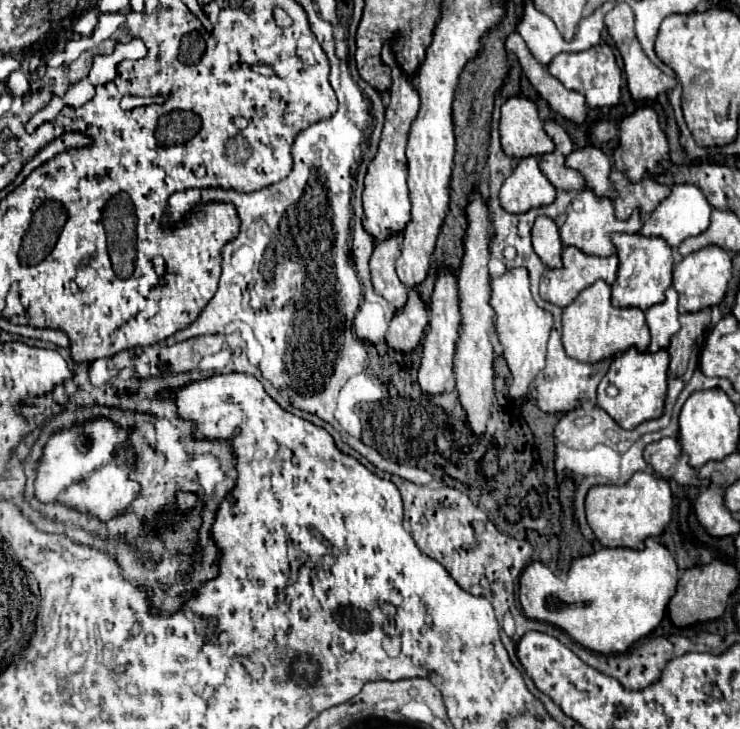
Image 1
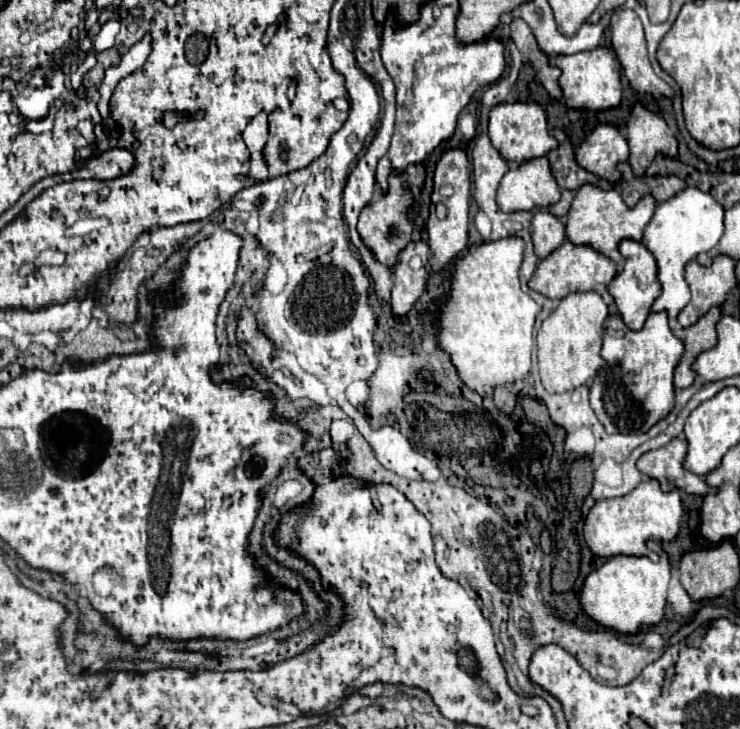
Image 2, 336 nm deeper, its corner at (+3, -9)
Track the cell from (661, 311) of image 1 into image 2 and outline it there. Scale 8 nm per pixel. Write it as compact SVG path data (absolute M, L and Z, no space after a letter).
M685 188L675 198L669 198L667 202L657 204L655 216L651 218L643 234L643 244L651 250L651 254L657 260L659 282L663 286L663 292L653 302L651 310L655 312L667 310L671 320L677 318L677 314L691 300L689 286L683 278L685 264L697 258L701 252L711 250L721 236L723 236L723 206L711 194L701 192L699 188Z

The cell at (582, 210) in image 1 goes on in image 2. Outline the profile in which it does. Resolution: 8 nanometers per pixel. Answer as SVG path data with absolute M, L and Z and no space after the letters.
M583 184L579 190L577 190L577 196L571 204L571 210L567 214L567 238L573 242L573 244L589 244L593 246L597 252L605 254L607 258L611 258L613 262L623 262L621 254L619 254L619 242L625 240L625 238L631 238L631 240L641 240L643 236L643 230L645 226L649 224L649 220L653 218L655 214L655 198L651 198L651 194L643 196L633 208L629 208L621 194L615 192L615 190L601 190L599 186L593 186L593 184Z

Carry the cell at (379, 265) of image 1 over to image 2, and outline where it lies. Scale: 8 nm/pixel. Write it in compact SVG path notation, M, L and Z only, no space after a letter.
M423 164L407 166L407 170L395 174L395 170L389 176L389 190L381 194L375 202L369 202L361 214L359 214L359 224L357 230L363 238L363 242L373 250L379 262L385 266L393 268L397 264L397 254L411 242L415 222L413 222L413 212L417 204L417 196L421 196L421 190L425 188L425 168Z

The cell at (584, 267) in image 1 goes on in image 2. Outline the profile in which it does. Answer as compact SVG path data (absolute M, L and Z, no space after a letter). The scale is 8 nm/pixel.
M565 240L557 250L553 250L547 258L543 258L539 262L535 274L529 280L529 288L541 292L547 298L565 298L569 292L593 290L593 292L599 292L607 304L613 304L613 300L607 292L607 284L613 280L615 274L617 274L617 268L615 268L613 260L599 254L591 246L583 246L583 244L575 246L573 242Z

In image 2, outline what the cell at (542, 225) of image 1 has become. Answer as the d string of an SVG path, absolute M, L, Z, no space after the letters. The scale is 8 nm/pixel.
M537 210L531 218L531 238L535 244L535 254L545 258L563 244L565 240L565 224L547 210Z

